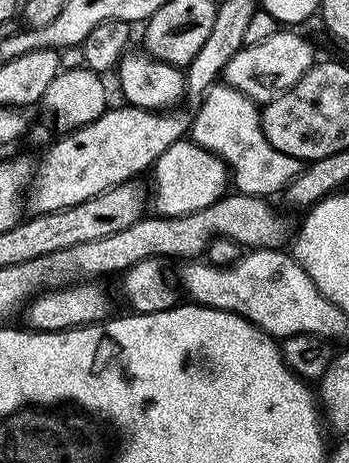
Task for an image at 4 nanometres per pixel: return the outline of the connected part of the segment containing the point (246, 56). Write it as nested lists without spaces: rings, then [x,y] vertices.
[[[280,28],[273,36],[269,36],[269,40],[261,40],[261,44],[244,46],[239,50],[237,56],[233,56],[233,60],[229,60],[223,69],[222,77],[226,84],[256,104],[269,103],[293,88],[293,84],[297,84],[297,80],[301,80],[301,76],[305,76],[305,72],[309,72],[309,68],[315,65],[317,55],[309,39],[291,30],[294,29]]]

